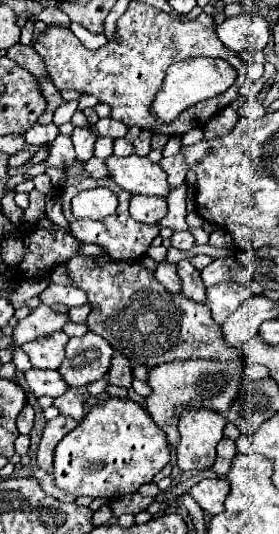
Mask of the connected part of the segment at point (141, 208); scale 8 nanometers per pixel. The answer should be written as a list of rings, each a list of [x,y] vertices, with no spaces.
[[[131,196],[129,214],[135,216],[135,220],[145,224],[157,224],[167,214],[167,200],[155,198],[155,196]]]

